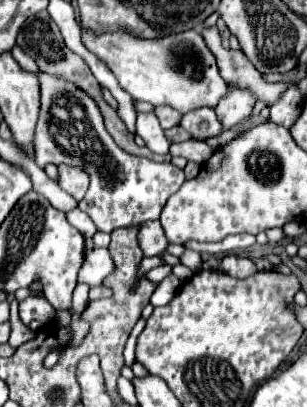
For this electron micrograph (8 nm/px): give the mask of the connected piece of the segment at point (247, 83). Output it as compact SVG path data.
M216 26L212 28L204 28L202 30L204 42L206 46L212 50L212 54L218 60L218 68L222 78L240 88L240 90L248 90L256 96L256 100L266 102L268 106L272 106L274 102L278 102L278 98L290 88L290 84L270 84L262 78L262 74L250 64L250 60L246 60L242 50L226 50L222 46L220 40L220 32Z

